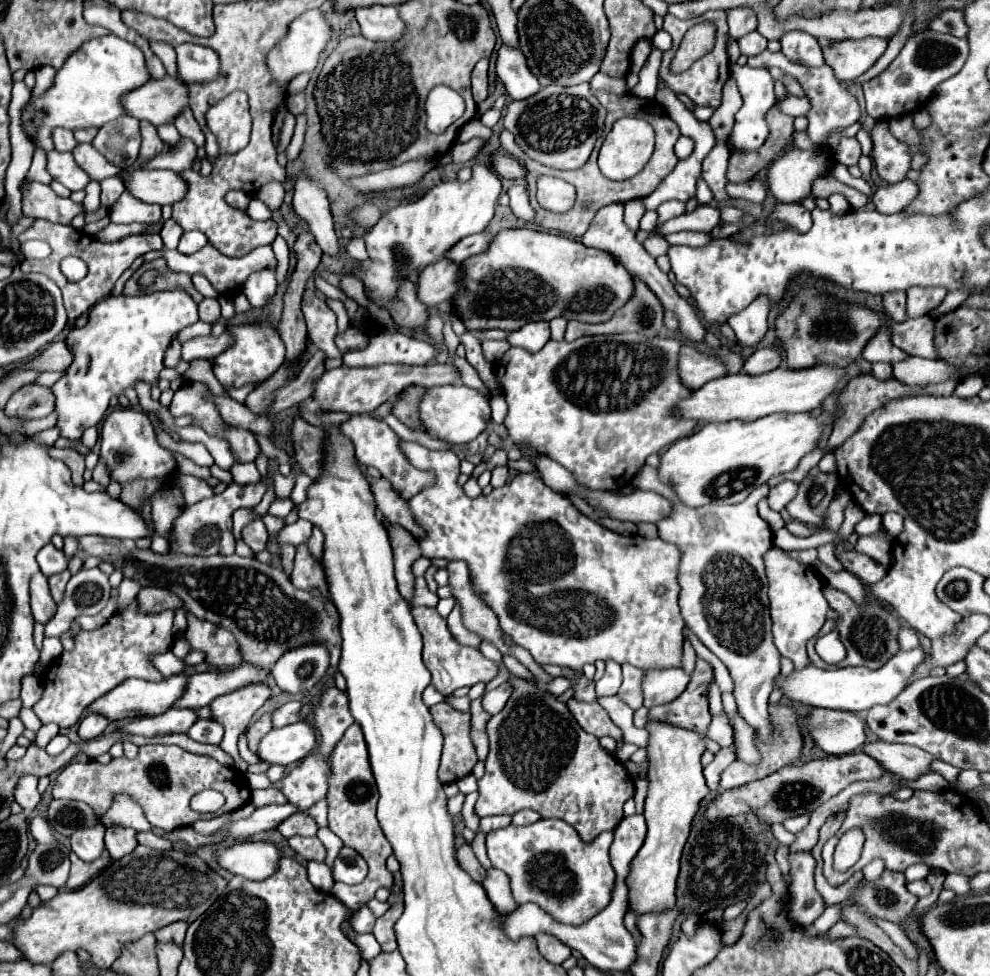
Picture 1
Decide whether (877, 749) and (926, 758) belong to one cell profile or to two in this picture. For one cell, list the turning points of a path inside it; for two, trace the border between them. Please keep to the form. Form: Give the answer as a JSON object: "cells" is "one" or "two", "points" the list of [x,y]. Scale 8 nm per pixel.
{"cells":"one","points":[[918,765]]}

